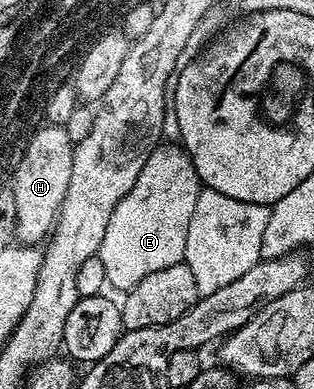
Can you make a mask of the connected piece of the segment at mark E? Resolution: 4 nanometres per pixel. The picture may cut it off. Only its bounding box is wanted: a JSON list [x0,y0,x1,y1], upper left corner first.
[99,144,203,284]

